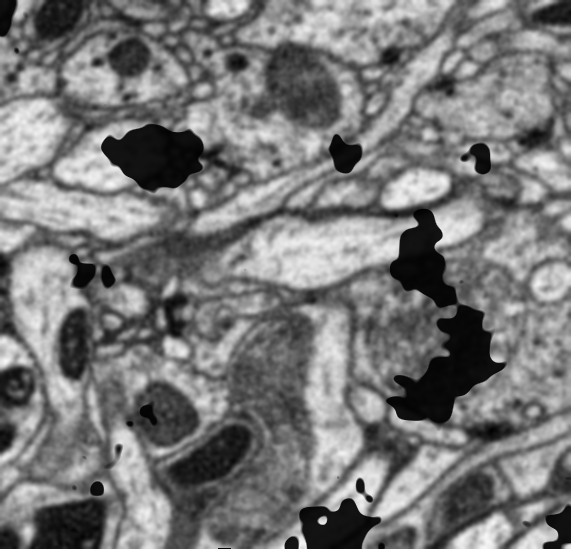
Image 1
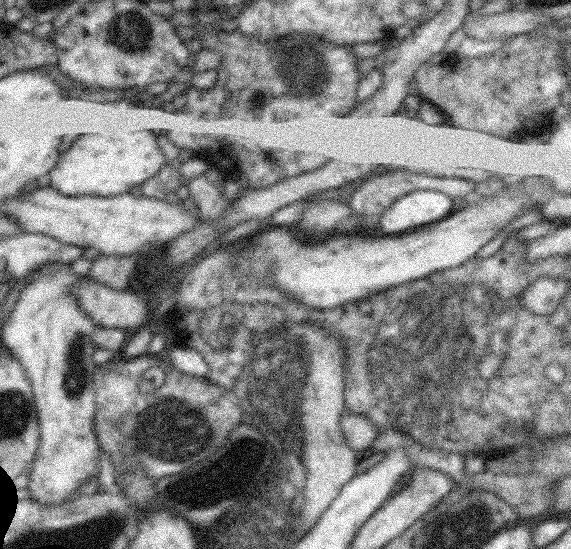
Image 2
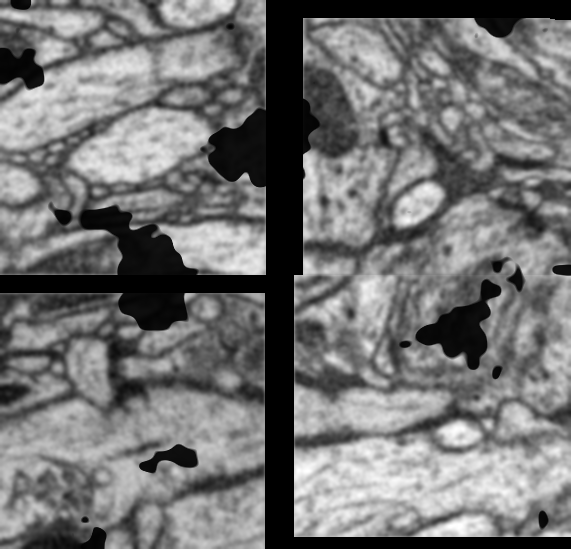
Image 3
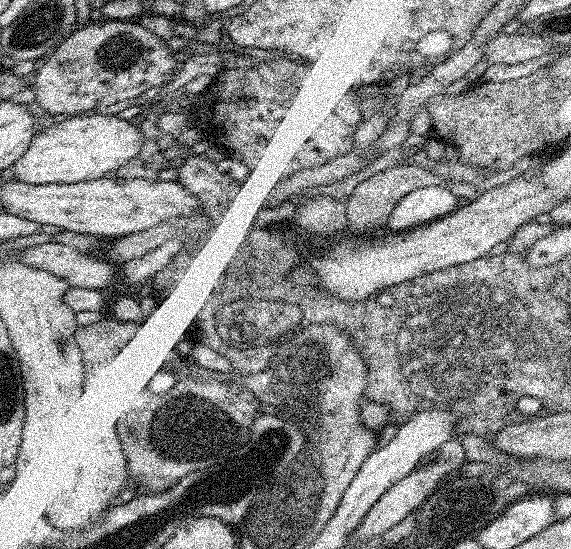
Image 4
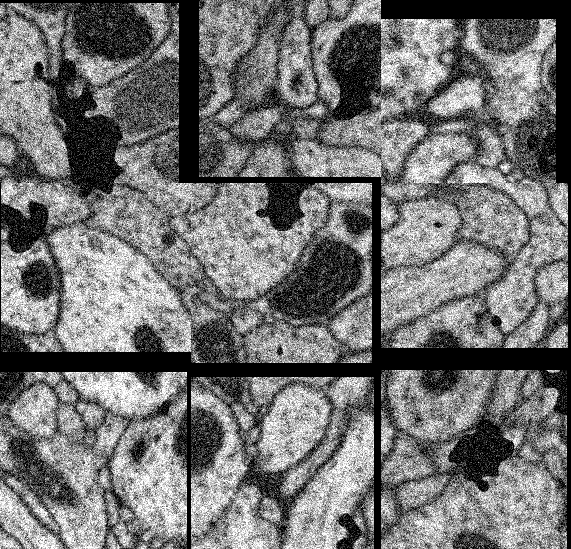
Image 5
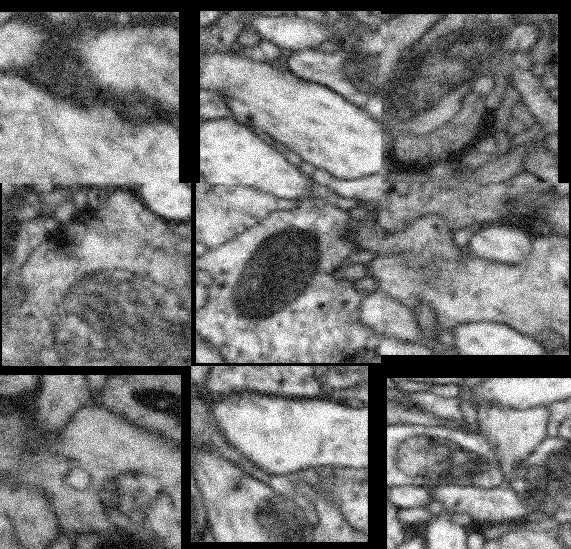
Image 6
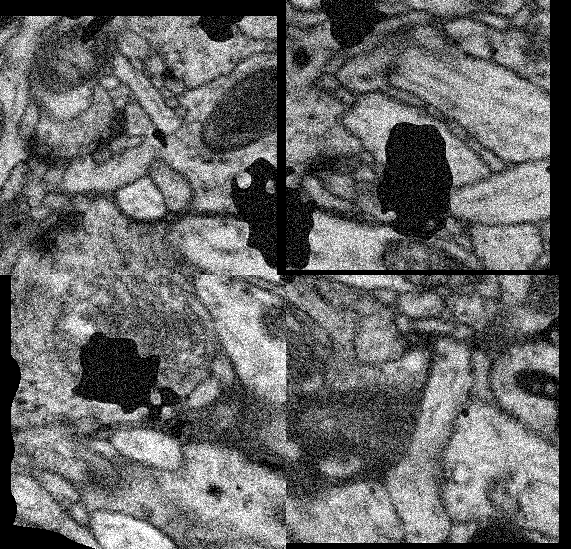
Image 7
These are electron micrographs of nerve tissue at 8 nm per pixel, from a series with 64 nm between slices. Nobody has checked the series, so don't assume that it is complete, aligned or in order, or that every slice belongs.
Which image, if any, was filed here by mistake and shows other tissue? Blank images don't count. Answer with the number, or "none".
5

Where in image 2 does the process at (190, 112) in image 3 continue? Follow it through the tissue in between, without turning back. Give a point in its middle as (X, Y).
(105, 162)

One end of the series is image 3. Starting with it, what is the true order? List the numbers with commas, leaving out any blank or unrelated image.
3, 6, 7, 1, 2, 4

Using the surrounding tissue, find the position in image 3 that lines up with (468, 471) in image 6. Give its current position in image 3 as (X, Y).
(60, 297)

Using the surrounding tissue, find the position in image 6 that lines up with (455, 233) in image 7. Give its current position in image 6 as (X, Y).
(462, 423)

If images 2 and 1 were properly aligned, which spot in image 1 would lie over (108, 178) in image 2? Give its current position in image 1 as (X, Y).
(105, 174)

